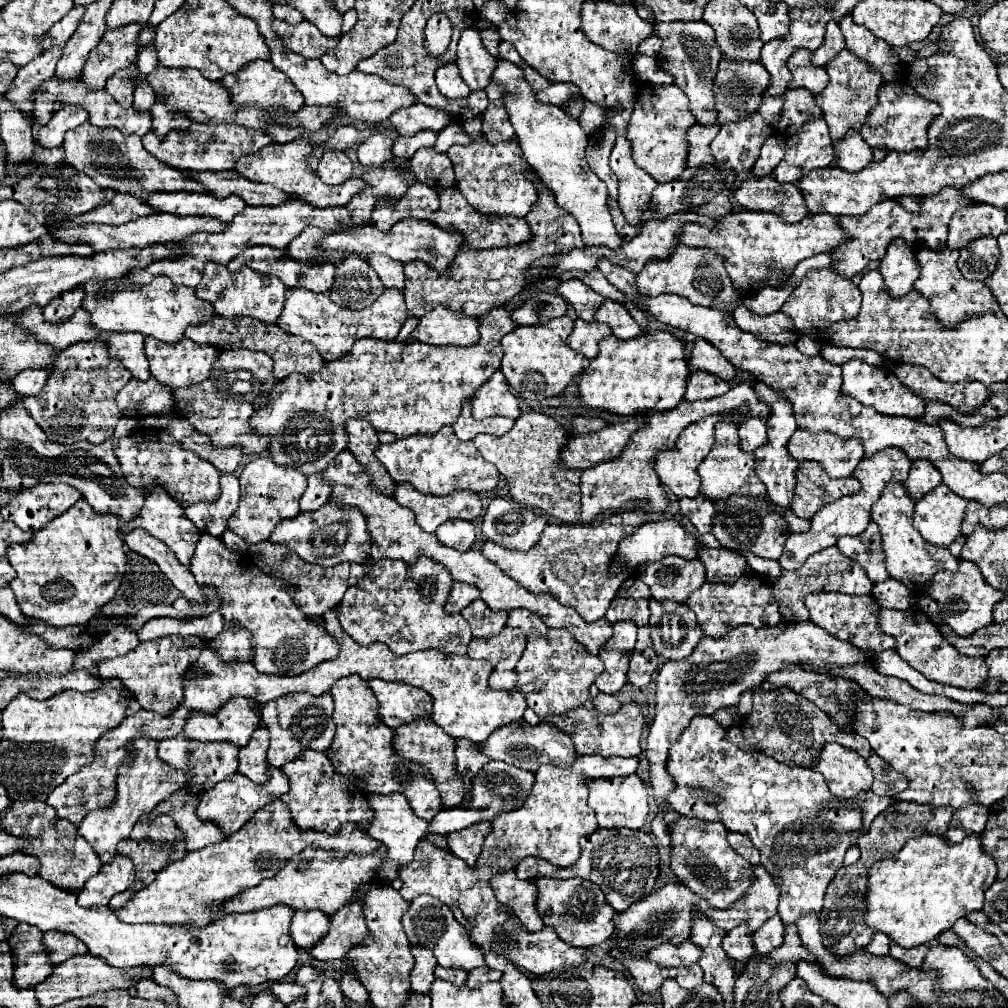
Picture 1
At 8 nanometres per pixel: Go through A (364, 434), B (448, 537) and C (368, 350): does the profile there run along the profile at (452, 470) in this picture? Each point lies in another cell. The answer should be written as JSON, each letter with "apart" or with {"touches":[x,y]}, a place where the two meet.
{"A":{"touches":[382,464]},"B":"apart","C":{"touches":[424,433]}}

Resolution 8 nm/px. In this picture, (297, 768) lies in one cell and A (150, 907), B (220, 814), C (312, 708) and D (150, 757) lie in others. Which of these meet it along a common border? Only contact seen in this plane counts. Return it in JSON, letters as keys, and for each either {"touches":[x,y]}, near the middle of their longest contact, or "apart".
{"A":{"touches":[316,829]},"B":{"touches":[287,781]},"C":{"touches":[301,753]},"D":"apart"}

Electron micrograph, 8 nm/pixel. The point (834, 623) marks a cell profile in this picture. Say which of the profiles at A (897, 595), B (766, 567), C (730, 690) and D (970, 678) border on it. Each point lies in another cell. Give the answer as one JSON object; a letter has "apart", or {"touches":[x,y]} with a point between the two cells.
{"A":{"touches":[875,599]},"B":"apart","C":{"touches":[839,638]},"D":{"touches":[883,631]}}

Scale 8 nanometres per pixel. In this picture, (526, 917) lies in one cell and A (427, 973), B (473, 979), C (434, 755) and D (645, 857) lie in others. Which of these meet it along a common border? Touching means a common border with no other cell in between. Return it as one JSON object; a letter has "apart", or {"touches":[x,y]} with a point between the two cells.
{"A":"apart","B":"apart","C":"apart","D":{"touches":[519,877]}}

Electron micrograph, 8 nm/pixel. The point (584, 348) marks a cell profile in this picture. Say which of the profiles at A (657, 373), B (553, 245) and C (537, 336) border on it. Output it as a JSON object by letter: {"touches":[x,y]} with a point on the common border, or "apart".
{"A":{"touches":[598,346]},"B":"apart","C":{"touches":[571,347]}}

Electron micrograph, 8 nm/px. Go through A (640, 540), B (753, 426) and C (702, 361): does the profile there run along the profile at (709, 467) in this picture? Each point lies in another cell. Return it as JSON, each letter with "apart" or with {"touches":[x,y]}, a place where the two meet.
{"A":"apart","B":{"touches":[739,441]},"C":"apart"}

